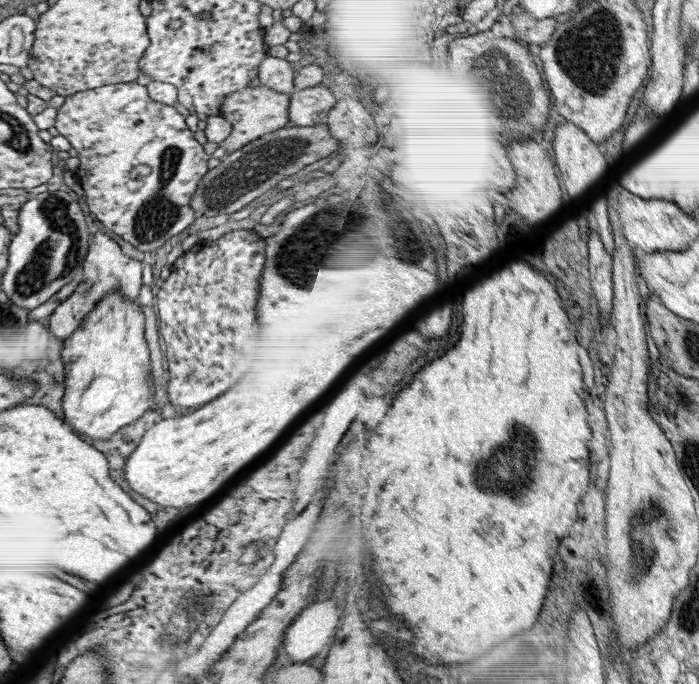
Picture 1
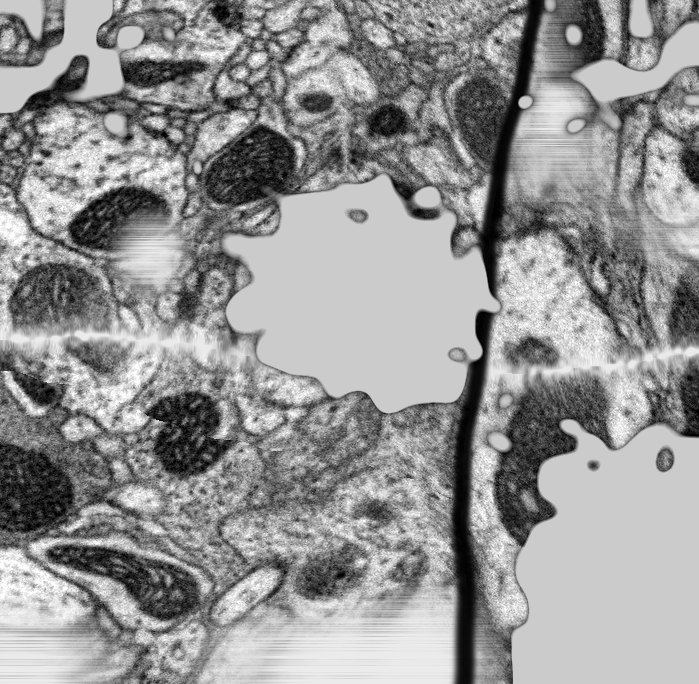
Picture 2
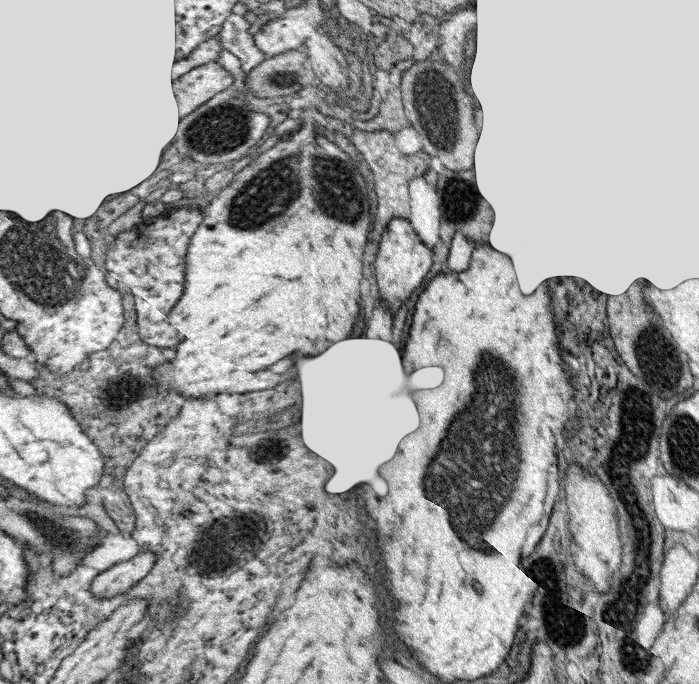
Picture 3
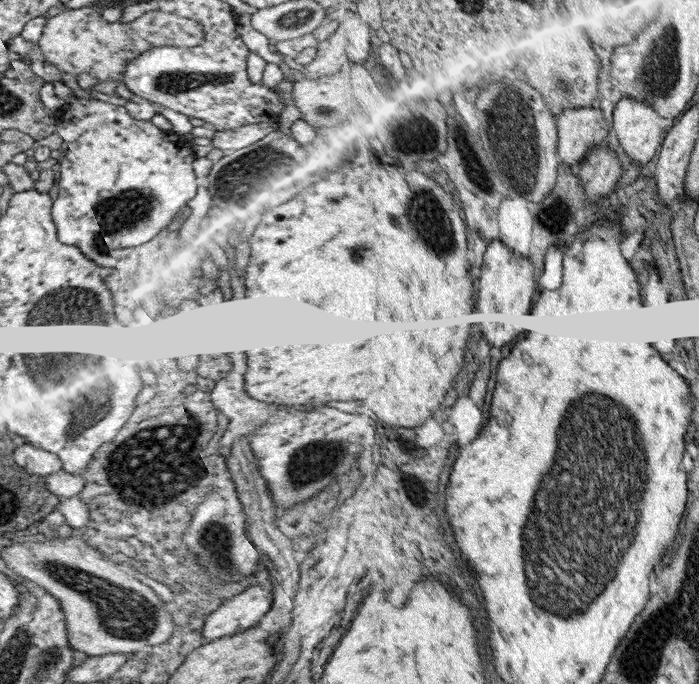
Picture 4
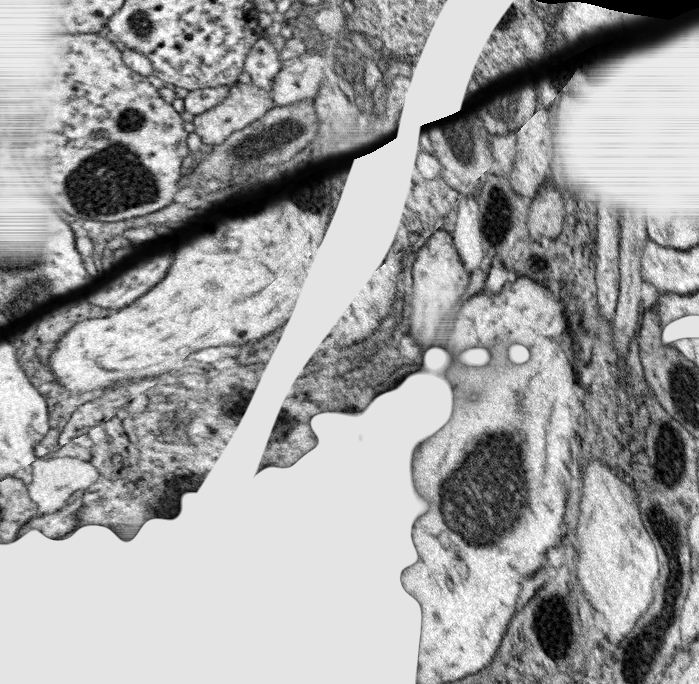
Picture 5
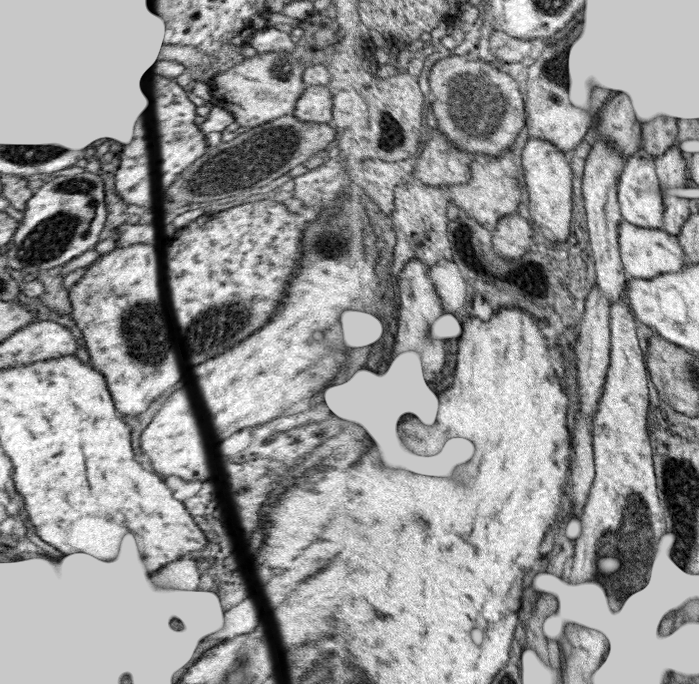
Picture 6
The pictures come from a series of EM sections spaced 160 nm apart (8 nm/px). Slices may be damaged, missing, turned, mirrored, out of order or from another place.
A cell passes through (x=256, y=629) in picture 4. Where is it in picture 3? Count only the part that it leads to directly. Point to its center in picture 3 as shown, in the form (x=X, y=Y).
(x=101, y=652)

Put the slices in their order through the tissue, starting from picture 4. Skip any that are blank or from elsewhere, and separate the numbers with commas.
4, 2, 3, 5, 1, 6

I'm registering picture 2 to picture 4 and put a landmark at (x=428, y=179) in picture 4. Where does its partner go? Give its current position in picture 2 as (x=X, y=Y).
(x=409, y=168)

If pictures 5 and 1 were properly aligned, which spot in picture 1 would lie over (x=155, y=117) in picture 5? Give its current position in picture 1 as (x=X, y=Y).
(x=180, y=147)

